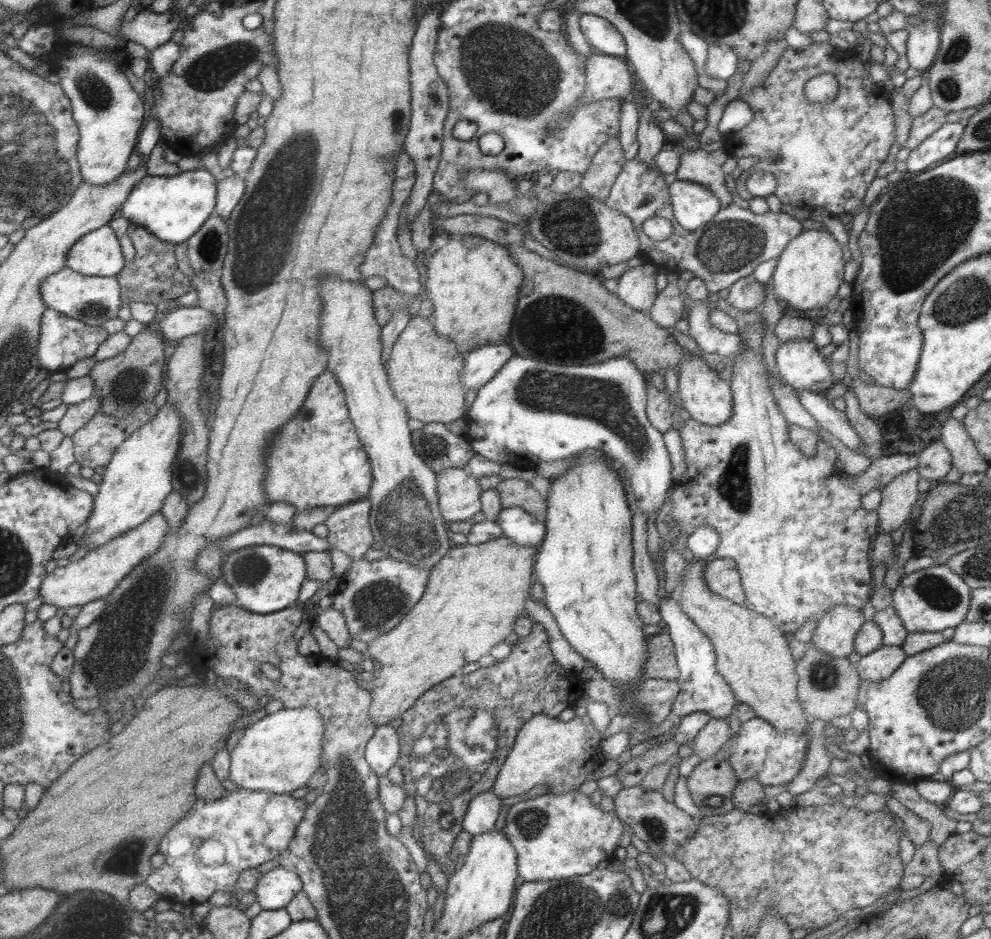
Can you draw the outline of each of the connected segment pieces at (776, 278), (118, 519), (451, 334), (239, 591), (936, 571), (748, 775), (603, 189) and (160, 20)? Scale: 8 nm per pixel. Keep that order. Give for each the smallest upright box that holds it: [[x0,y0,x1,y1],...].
[[769,230,843,315],[81,404,181,551],[425,235,524,354],[222,545,305,615],[891,564,970,632],[716,717,808,786],[580,137,626,203],[117,8,179,52]]

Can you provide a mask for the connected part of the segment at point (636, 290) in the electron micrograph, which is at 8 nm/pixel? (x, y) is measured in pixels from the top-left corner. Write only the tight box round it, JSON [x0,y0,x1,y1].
[615,263,659,311]

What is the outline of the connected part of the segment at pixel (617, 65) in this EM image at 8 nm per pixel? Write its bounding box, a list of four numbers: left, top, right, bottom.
[576,52,633,106]

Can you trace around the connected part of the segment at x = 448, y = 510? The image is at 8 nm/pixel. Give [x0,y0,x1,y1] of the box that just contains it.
[436,468,480,521]

